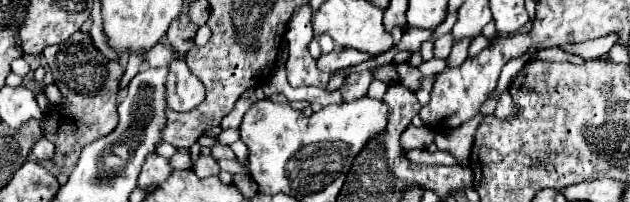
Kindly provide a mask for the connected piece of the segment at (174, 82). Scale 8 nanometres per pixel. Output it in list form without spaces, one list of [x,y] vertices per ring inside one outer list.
[[[174,52],[166,76],[166,104],[178,112],[186,112],[204,100],[202,82],[188,70],[182,54]]]

